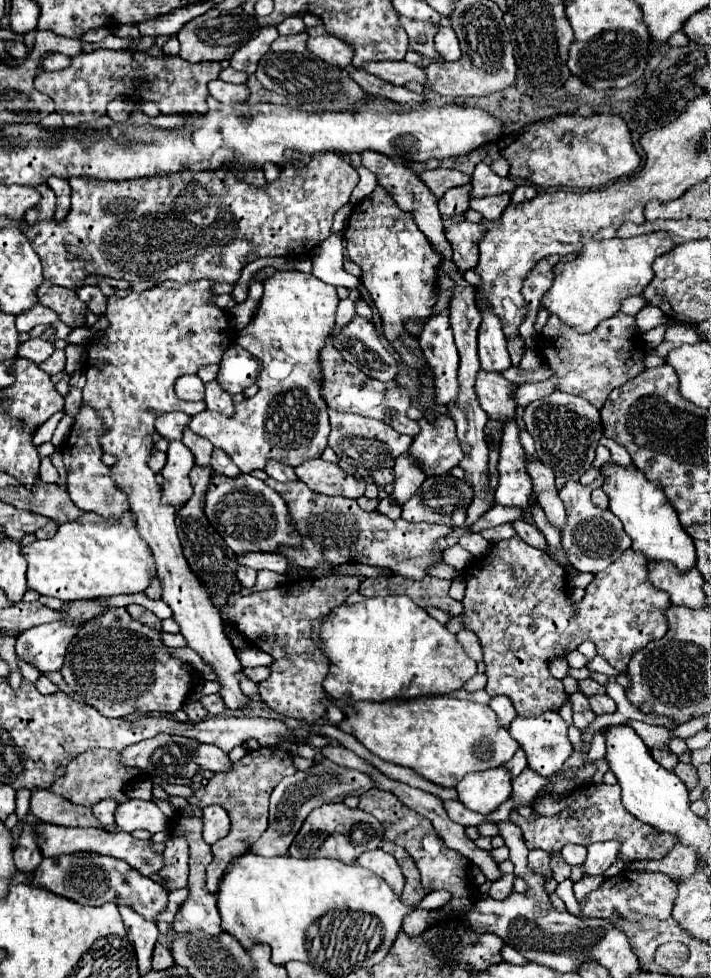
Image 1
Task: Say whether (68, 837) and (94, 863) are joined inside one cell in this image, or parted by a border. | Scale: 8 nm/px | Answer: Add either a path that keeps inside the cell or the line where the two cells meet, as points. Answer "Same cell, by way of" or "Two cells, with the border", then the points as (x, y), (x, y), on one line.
Two cells, with the border (44, 857), (52, 858), (65, 854), (94, 852), (124, 860), (131, 868), (135, 868), (141, 874), (149, 877)

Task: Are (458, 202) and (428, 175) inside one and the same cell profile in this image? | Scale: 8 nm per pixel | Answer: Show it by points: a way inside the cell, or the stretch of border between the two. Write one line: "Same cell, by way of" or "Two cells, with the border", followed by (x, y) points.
Two cells, with the border (438, 199), (443, 198), (443, 196), (451, 188), (456, 188), (457, 186), (464, 186), (466, 183), (471, 183)

